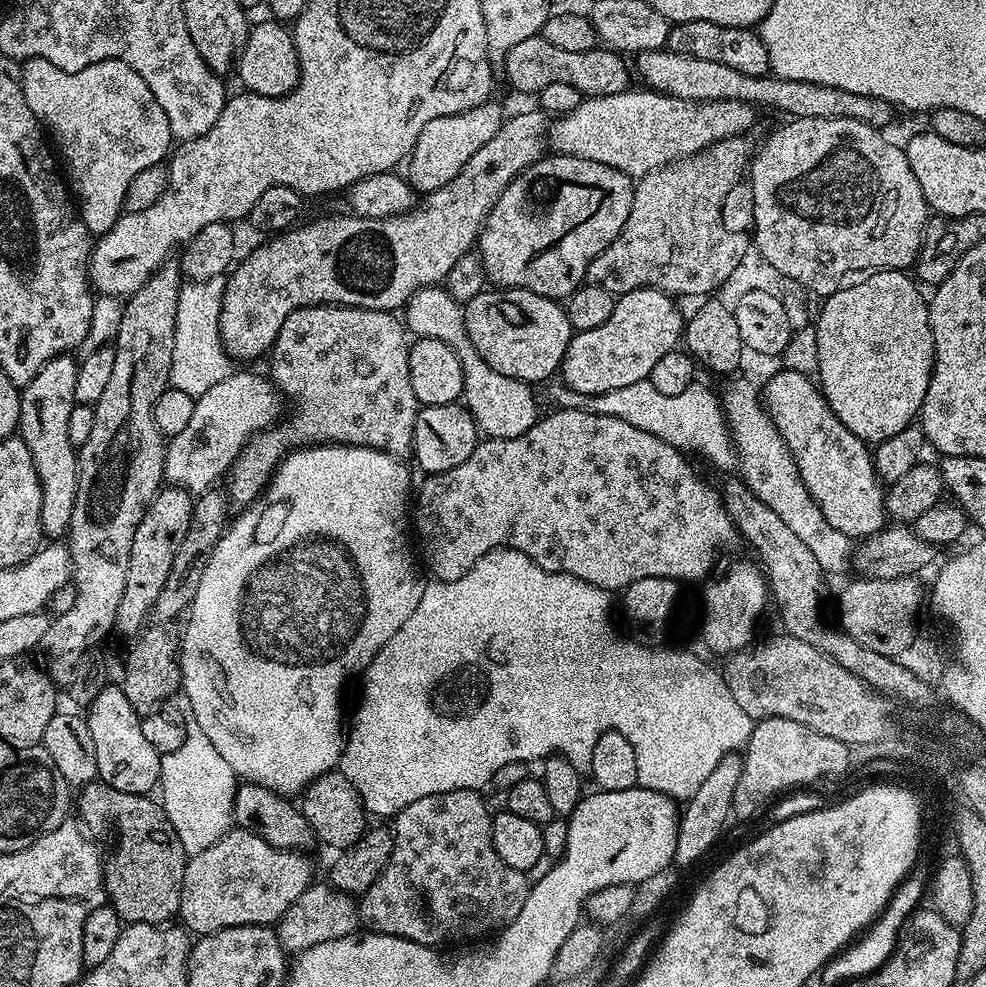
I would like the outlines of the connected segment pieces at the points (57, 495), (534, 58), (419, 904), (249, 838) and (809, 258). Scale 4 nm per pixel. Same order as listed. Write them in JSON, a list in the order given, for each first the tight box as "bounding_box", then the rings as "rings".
[{"bounding_box":[18,354,80,538],"rings":[[[68,354],[55,356],[29,384],[23,385],[20,394],[20,423],[18,425],[18,435],[26,442],[26,450],[34,458],[34,470],[40,479],[40,489],[42,490],[42,530],[44,536],[48,538],[60,538],[68,531],[70,514],[74,514],[74,498],[78,494],[78,478],[80,477],[80,461],[78,459],[78,448],[70,442],[70,414],[76,409],[76,399],[74,398],[74,384],[76,382],[77,361]]]},{"bounding_box":[502,34,630,98],"rings":[[[541,34],[518,42],[518,46],[514,46],[510,54],[506,54],[502,72],[520,92],[539,94],[553,82],[566,82],[566,86],[574,86],[574,90],[591,98],[618,94],[629,87],[630,64],[624,60],[627,59],[621,53],[607,46],[598,46],[594,50],[582,50],[582,52],[561,50],[559,46],[546,42],[546,38]]]},{"bounding_box":[359,788,528,946],"rings":[[[471,788],[430,794],[410,802],[394,817],[394,850],[377,880],[359,897],[360,919],[365,929],[387,936],[401,936],[419,944],[444,946],[447,940],[491,937],[522,914],[528,897],[528,877],[506,866],[494,850],[493,813],[488,812],[479,791]]]},{"bounding_box":[179,828,313,934],"rings":[[[245,828],[228,831],[221,840],[214,842],[214,846],[210,846],[210,850],[202,850],[202,854],[191,857],[184,865],[179,915],[183,927],[189,933],[203,934],[226,930],[230,926],[275,925],[313,883],[312,864],[304,856],[307,855],[300,850],[270,846],[270,842],[258,838],[258,834],[247,832]]]},{"bounding_box":[750,118,930,298],"rings":[[[792,118],[787,121],[789,124],[781,126],[777,132],[772,132],[768,136],[768,141],[764,145],[755,149],[754,155],[750,161],[750,176],[752,172],[752,224],[756,227],[756,244],[754,240],[755,251],[759,252],[761,256],[764,256],[766,262],[770,266],[774,266],[774,270],[781,273],[785,281],[791,282],[792,280],[796,284],[801,284],[804,288],[809,288],[812,292],[817,292],[820,298],[827,298],[836,292],[844,283],[849,279],[847,278],[851,272],[860,272],[856,274],[871,274],[877,270],[908,270],[915,265],[916,255],[920,253],[920,243],[924,237],[924,226],[930,219],[930,209],[926,198],[922,194],[922,186],[918,186],[918,178],[914,178],[914,170],[910,170],[910,162],[908,161],[908,153],[903,147],[900,148],[896,144],[891,144],[890,141],[884,137],[885,133],[878,128],[872,128],[866,122],[858,122],[857,120],[851,120],[851,118]]]}]

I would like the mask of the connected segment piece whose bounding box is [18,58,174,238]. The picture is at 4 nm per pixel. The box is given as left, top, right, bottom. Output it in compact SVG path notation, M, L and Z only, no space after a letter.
M34 58L23 61L22 68L24 73L19 73L18 79L26 94L26 106L34 110L36 119L47 129L51 139L60 143L59 155L82 222L93 237L105 236L124 212L124 199L126 190L130 190L130 182L134 182L134 177L142 174L146 166L161 163L173 147L174 137L166 110L158 106L158 98L154 98L150 86L142 82L142 74L121 60L103 60L86 66L86 70L67 72L58 70L58 66L54 66L54 62L46 62L46 58Z

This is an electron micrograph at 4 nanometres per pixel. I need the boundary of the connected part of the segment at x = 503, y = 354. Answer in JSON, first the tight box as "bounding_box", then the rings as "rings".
{"bounding_box":[463,288,573,385],"rings":[[[509,288],[507,290],[485,290],[479,292],[470,302],[463,305],[466,330],[470,334],[470,342],[478,354],[498,374],[506,374],[506,378],[523,380],[526,384],[539,385],[539,380],[548,380],[560,371],[560,363],[564,360],[566,350],[573,338],[570,318],[563,303],[540,296],[530,288]]]}

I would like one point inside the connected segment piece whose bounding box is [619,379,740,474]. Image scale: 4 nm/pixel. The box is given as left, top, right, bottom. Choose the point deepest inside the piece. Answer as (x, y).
(693, 421)

